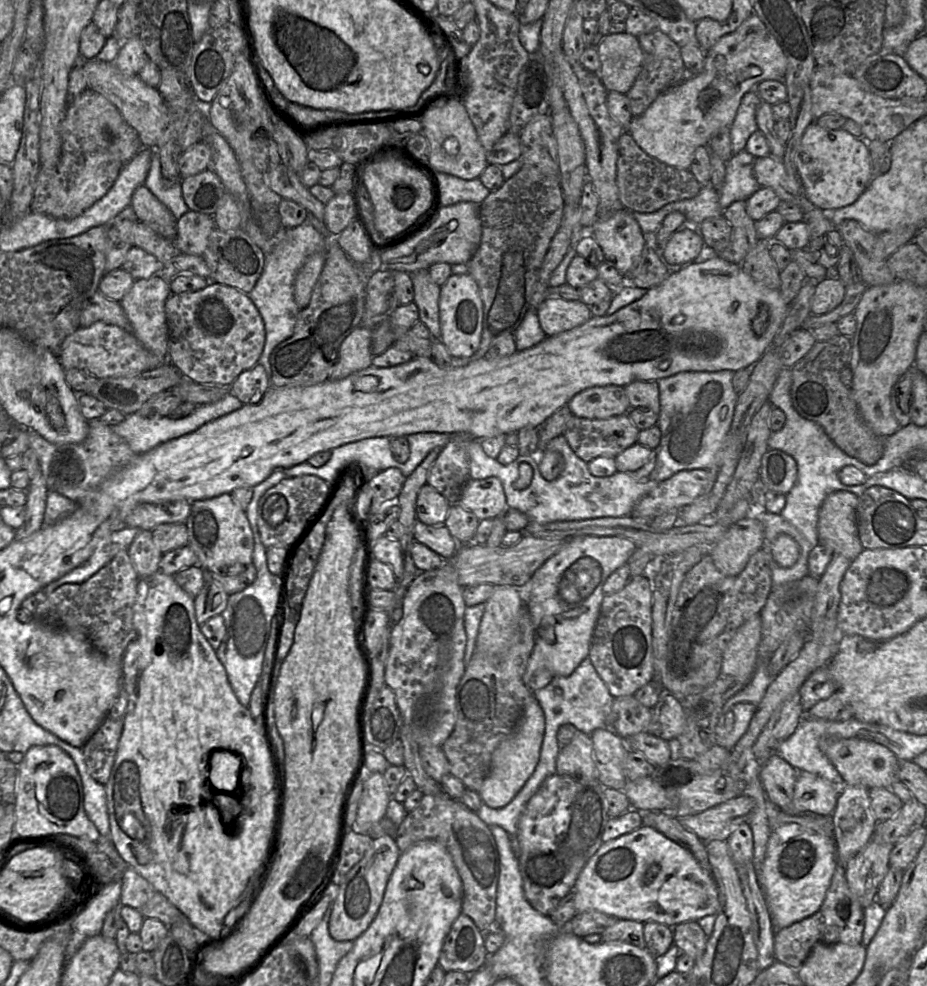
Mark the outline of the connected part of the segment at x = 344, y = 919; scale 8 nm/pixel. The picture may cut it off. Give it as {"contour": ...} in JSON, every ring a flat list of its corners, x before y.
{"contour":[[383,835,373,839,364,857,350,869,341,884,332,885,334,901,328,930,334,940,353,942,369,927,382,903,386,885,400,854,394,837]]}

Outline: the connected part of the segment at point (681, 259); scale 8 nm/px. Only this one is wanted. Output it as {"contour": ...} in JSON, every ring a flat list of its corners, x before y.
{"contour":[[679,228,663,247,663,257,670,265,689,265,696,261,703,246,700,234,689,228]]}

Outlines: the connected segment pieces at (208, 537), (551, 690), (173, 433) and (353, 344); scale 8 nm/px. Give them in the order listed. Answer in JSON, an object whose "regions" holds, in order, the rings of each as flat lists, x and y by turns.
{"regions":[[[225,493,220,496,197,500,191,502,191,512,186,521,188,530,188,546,195,553,198,564,205,571,209,572,223,572,225,574,237,568,237,566,246,566,253,563,254,539,251,526,244,510,236,505,232,499,231,494]],[[588,658,584,659,571,675,567,677,554,676,547,686,533,692,533,697,538,701,545,716,545,731,537,766,525,785,509,804,503,808,493,809,482,803,482,806,476,812,477,816,488,827,498,825,506,831,517,858,520,856,518,841,519,820,528,801,538,791,542,783,549,776,556,773,556,760,561,748,557,740,558,729,564,724,572,724,578,731,591,735,596,729,606,727,607,718,612,711,615,699]],[[228,392,214,403,197,405,191,414,182,418,173,418,170,416,144,417,134,413,126,415,122,422,111,425,111,428,128,443,129,447,135,453,144,453,163,442,191,433,202,425,241,408,242,405,243,403,237,397]],[[365,326,355,328,341,343,338,358,328,380,340,380,372,365,372,330]]]}

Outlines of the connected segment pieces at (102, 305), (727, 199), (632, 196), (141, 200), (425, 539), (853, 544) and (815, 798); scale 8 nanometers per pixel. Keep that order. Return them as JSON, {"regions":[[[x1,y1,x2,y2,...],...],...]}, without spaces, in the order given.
{"regions":[[[99,291,92,295,83,308,80,325,81,327,87,327,97,321,116,325,125,331,131,332,130,322,120,302,108,299]],[[744,149,726,162,724,183,717,191,719,204,723,210,735,201,747,201,761,188,753,172,755,160,756,157]],[[628,131,618,141,616,182,623,207,641,213,652,213,669,203,694,198,702,187,690,170,678,169,648,155]],[[144,185,134,191,130,206,134,209,139,222,148,225,166,239,176,238,177,219]],[[417,518,414,527,414,540,439,554,444,560,451,559,459,548,458,542,445,525,429,526]],[[839,490,824,499,818,512,820,544,830,548,833,555,842,555,850,561,856,559,864,549,856,523,857,505,856,495]],[[798,772,793,807,799,815,831,816,837,805,840,788,817,775]]]}

